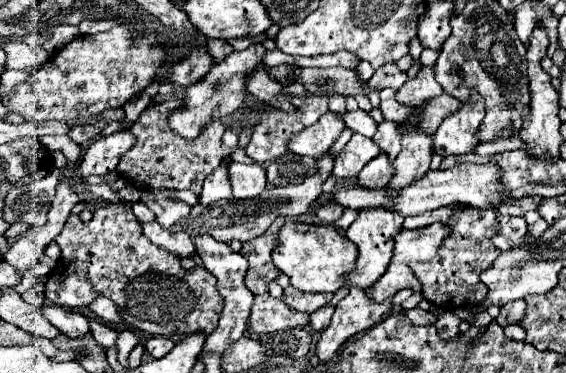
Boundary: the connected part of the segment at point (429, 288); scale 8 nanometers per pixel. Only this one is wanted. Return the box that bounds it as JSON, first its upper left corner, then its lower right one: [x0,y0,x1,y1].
[409,205,526,311]

